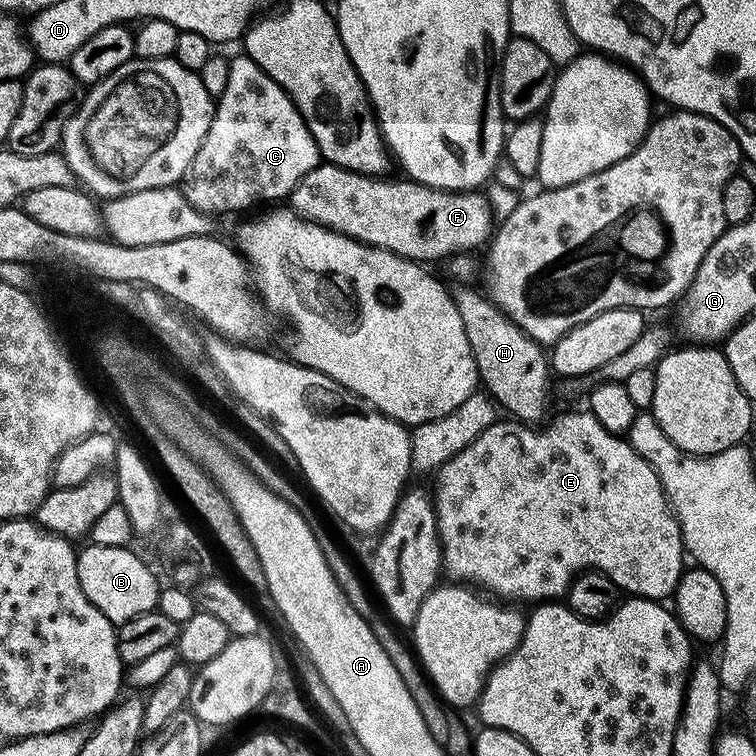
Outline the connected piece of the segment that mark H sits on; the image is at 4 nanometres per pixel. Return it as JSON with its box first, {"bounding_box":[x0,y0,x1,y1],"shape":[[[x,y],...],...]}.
{"bounding_box":[450,282,549,426],"shape":[[[456,282],[451,285],[450,291],[474,354],[479,383],[488,387],[487,395],[501,409],[504,407],[511,419],[529,426],[539,425],[545,419],[544,411],[548,408],[549,357],[545,349],[531,340],[483,291],[475,292],[470,287],[469,283]]]}

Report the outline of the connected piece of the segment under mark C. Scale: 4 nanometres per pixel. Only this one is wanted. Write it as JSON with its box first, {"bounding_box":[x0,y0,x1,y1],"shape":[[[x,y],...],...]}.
{"bounding_box":[182,54,322,218],"shape":[[[247,54],[239,55],[229,59],[230,82],[226,82],[226,90],[215,101],[210,130],[206,130],[206,138],[202,138],[202,146],[198,146],[198,154],[194,154],[182,181],[182,191],[190,206],[211,218],[218,217],[219,212],[244,212],[263,200],[284,200],[322,163],[314,134],[310,134],[287,90],[278,86]]]}

